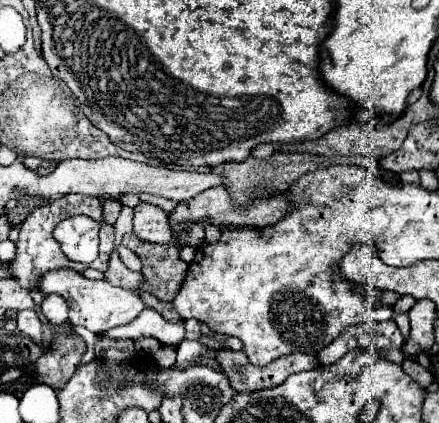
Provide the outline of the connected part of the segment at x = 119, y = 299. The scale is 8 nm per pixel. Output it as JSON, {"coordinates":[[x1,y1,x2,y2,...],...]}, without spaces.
{"coordinates":[[56,269,56,271,46,273,44,279,40,281,40,289,44,295,50,295,50,293,62,295,66,299,66,303,70,305,70,323,82,325,96,335,112,329,116,325,130,323,144,309,144,303,142,303,140,295,136,295,136,291,110,285,104,279,102,281,90,281,90,279,84,279,80,273,70,271,70,269]]}

